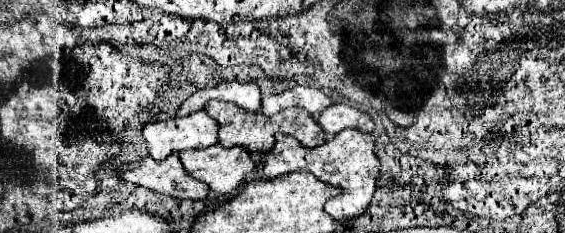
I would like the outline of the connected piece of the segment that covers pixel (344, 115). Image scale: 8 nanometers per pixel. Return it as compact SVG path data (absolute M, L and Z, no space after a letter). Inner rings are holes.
M336 103L336 105L330 105L328 109L324 109L318 115L318 123L324 129L324 133L328 133L328 135L336 135L346 127L356 127L364 133L372 133L372 129L374 129L374 121L368 113L342 105L342 103Z

